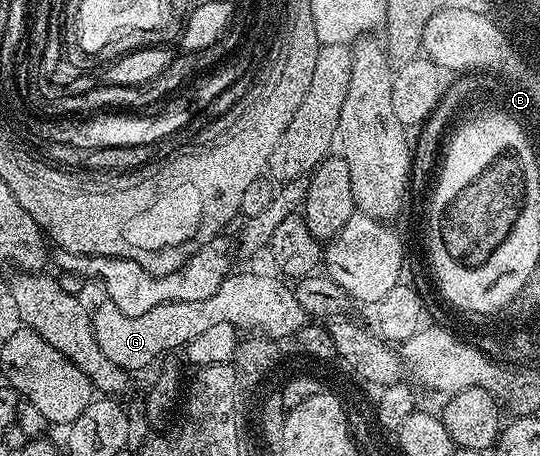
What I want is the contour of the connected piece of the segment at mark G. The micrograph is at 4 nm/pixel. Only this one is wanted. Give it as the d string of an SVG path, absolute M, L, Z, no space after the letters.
M230 273L220 289L204 301L155 305L155 309L142 315L126 313L116 302L104 301L92 312L95 339L107 361L115 361L124 371L136 373L151 366L160 355L176 347L184 348L194 342L195 337L223 321L239 326L260 326L261 331L272 335L296 336L307 325L305 310L299 305L296 290L284 278L273 275Z

